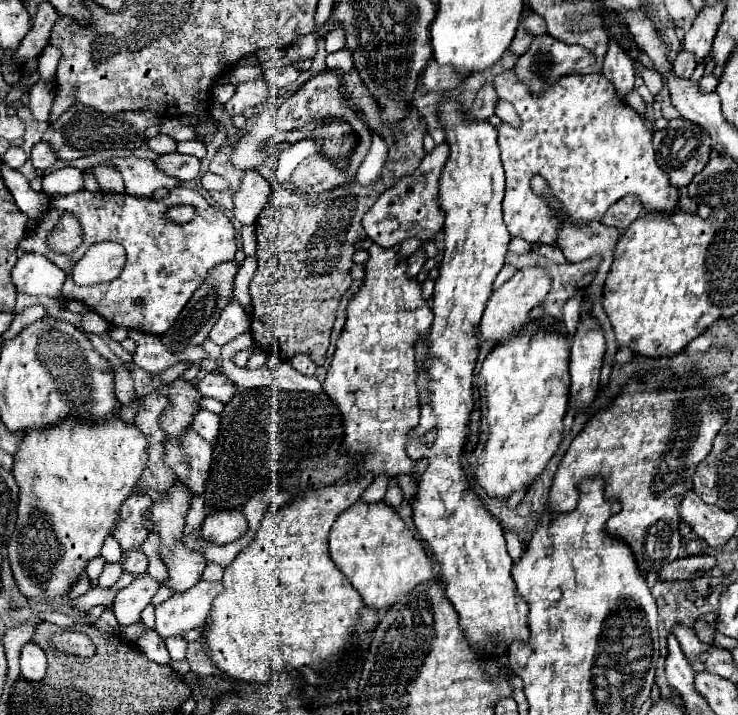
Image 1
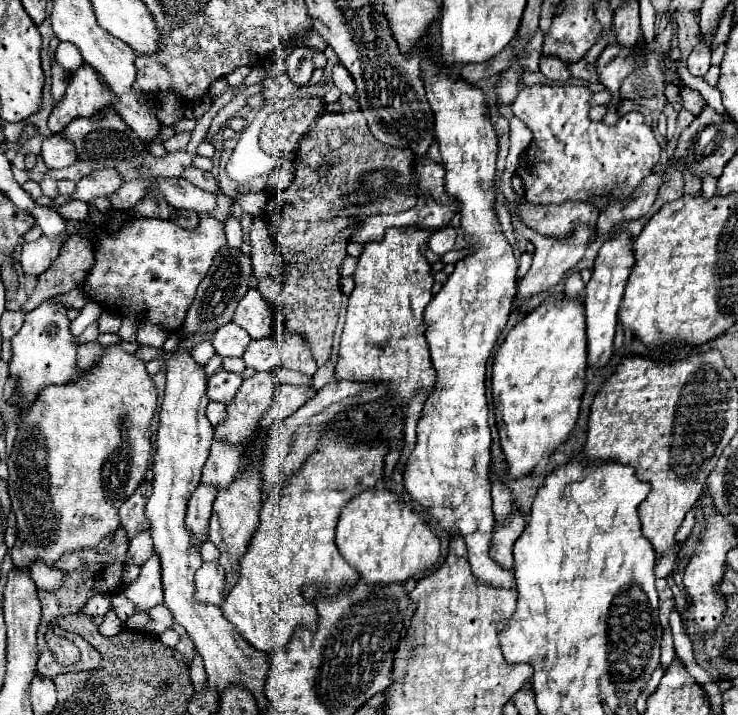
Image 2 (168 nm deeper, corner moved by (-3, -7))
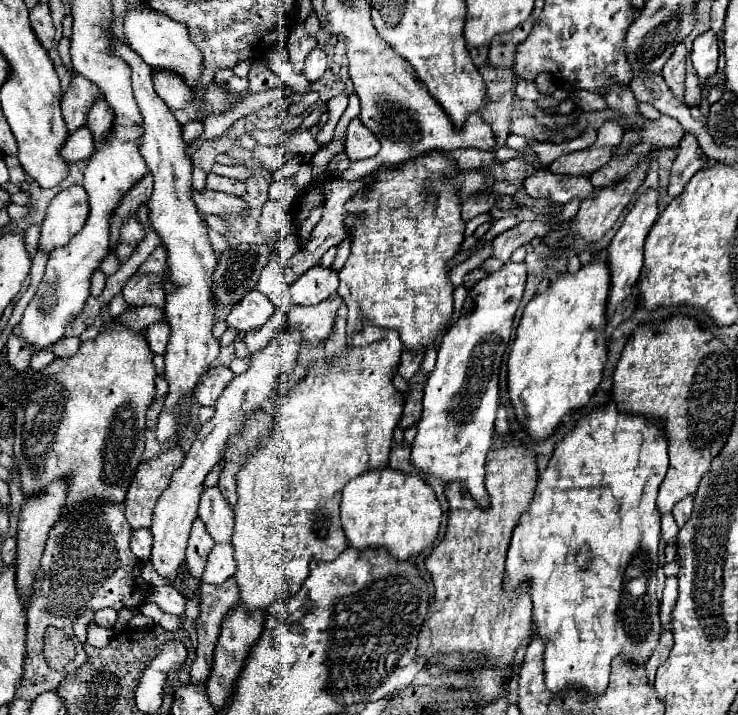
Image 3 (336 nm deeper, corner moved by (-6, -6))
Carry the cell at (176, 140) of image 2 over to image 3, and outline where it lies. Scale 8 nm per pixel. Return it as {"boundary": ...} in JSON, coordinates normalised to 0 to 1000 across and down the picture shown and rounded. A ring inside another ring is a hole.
{"boundary":[[[263,166],[263,169],[257,169],[257,172],[252,172],[252,175],[247,178],[247,194],[249,194],[252,200],[266,197],[274,186],[276,186],[276,172],[274,172],[271,166]]]}

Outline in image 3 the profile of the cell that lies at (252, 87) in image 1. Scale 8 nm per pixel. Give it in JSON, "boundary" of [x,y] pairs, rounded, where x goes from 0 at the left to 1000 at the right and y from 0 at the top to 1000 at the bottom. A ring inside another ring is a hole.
{"boundary":[[[407,29],[407,32],[401,35],[401,41],[396,43],[393,55],[390,55],[393,88],[396,88],[396,94],[398,94],[404,102],[409,102],[413,83],[428,63],[431,63],[428,52],[417,49],[417,46],[412,43],[412,29]]]}

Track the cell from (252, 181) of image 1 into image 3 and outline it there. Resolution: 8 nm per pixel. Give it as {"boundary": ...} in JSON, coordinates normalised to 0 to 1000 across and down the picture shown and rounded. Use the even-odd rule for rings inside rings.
{"boundary":[[[412,228],[412,231],[407,234],[407,239],[401,242],[398,253],[401,253],[401,259],[404,259],[407,264],[415,264],[417,256],[423,253],[423,231],[415,231],[415,228]]]}

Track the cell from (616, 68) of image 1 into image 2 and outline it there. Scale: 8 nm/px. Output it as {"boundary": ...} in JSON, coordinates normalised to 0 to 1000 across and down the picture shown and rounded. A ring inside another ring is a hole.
{"boundary":[[[852,3],[852,8],[839,8],[831,25],[831,50],[841,67],[855,67],[869,53],[866,39],[866,3]]]}

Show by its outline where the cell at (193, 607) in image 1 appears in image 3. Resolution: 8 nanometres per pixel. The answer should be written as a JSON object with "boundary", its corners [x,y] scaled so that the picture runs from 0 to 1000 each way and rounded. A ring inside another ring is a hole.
{"boundary":[[[312,759],[290,762],[290,768],[282,776],[282,787],[279,787],[279,799],[274,804],[274,815],[298,818],[306,810],[312,810],[320,801],[320,785],[317,785],[314,773],[317,771],[314,771]]]}

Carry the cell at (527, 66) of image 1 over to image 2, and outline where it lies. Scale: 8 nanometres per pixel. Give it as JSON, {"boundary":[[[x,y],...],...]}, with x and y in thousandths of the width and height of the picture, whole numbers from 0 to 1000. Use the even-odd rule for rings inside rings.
{"boundary":[[[825,59],[822,67],[814,73],[814,78],[809,81],[809,106],[820,117],[820,123],[825,123],[831,129],[825,157],[817,162],[820,173],[833,173],[839,168],[839,159],[833,157],[833,148],[841,143],[839,140],[841,115],[844,115],[844,109],[850,109],[860,98],[863,84],[869,78],[871,78],[871,73],[863,70],[863,67],[841,70],[836,64],[836,59]]]}

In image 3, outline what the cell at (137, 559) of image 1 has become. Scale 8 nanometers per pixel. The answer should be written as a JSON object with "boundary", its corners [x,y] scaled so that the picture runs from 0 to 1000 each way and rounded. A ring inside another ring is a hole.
{"boundary":[[[192,737],[192,740],[179,743],[176,765],[179,765],[179,773],[182,773],[187,782],[201,785],[201,782],[203,782],[203,771],[206,771],[206,745],[203,745],[203,740]]]}

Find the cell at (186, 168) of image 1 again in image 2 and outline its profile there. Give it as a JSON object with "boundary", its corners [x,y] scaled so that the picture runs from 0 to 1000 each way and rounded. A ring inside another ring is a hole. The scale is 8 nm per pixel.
{"boundary":[[[256,232],[256,235],[248,238],[245,249],[256,252],[259,257],[264,257],[267,263],[272,263],[272,266],[278,266],[278,269],[289,269],[289,271],[297,269],[297,257],[294,257],[294,252],[286,246],[286,241],[278,241],[278,238],[270,238],[270,235]]]}

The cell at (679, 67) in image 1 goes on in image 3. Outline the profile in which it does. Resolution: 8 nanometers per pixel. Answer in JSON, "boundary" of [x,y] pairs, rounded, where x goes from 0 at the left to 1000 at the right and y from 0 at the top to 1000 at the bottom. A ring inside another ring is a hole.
{"boundary":[[[959,41],[957,46],[951,46],[940,55],[935,80],[938,80],[940,97],[946,99],[949,119],[953,119],[949,147],[957,147],[962,152],[957,120],[959,119],[959,108],[973,99],[973,55],[970,55],[970,46],[965,41]]]}

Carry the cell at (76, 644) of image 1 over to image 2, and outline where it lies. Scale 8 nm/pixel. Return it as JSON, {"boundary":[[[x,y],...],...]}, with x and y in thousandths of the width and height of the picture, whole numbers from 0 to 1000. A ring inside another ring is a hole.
{"boundary":[[[159,741],[153,750],[142,752],[142,758],[137,758],[137,764],[126,766],[126,769],[112,769],[112,772],[99,772],[99,775],[88,775],[88,780],[83,780],[83,786],[77,786],[75,794],[83,794],[91,800],[91,808],[88,808],[88,817],[80,822],[80,825],[72,825],[72,828],[58,828],[53,825],[50,834],[56,839],[56,848],[58,848],[58,862],[56,862],[56,873],[53,873],[53,884],[50,884],[50,903],[53,903],[53,920],[50,920],[50,940],[58,943],[58,945],[66,945],[66,948],[75,948],[77,943],[91,943],[91,940],[112,940],[112,937],[126,937],[131,929],[137,929],[137,915],[121,901],[115,898],[110,890],[102,890],[102,887],[93,887],[88,881],[83,881],[75,867],[77,862],[83,859],[104,859],[112,845],[134,831],[134,828],[156,828],[167,820],[164,814],[164,806],[167,806],[167,794],[169,794],[169,772],[172,772],[172,752],[169,752],[169,741]],[[64,881],[83,881],[83,890],[85,892],[93,892],[107,909],[110,909],[110,920],[104,929],[96,929],[96,931],[85,931],[75,923],[75,917],[69,915],[66,903],[64,903],[64,895],[61,895],[61,884]]]}

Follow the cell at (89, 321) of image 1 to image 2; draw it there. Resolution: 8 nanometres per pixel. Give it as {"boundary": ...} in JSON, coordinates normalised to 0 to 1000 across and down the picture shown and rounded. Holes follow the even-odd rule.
{"boundary":[[[140,436],[131,450],[134,450],[134,464],[137,464],[137,467],[142,467],[142,464],[159,467],[159,462],[164,459],[164,445],[159,445],[156,439],[142,439],[142,436]]]}

